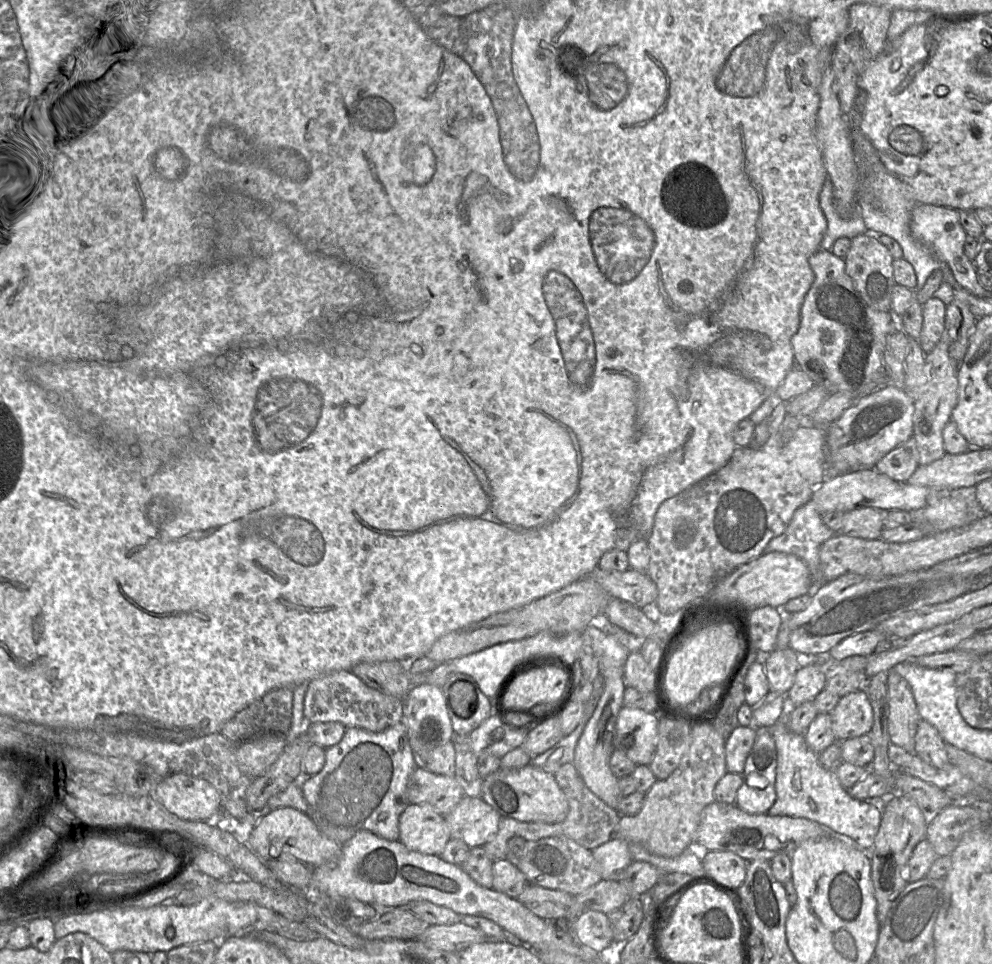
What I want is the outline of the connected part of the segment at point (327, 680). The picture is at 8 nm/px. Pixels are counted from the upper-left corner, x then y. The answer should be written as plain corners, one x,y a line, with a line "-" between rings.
340,670
308,683
303,712
306,723
340,722
346,728
381,732
403,720
404,702
368,687
351,671

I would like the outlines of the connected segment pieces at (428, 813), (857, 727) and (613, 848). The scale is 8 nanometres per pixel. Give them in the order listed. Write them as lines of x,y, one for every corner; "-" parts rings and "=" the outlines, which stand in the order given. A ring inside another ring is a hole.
409,804
399,817
399,841
409,850
440,855
451,839
443,815
428,804
=
864,689
841,697
829,714
836,741
868,734
874,722
872,704
=
613,837
608,842
594,848
592,855
602,880
623,879
627,868
634,861
629,852
629,842
618,837

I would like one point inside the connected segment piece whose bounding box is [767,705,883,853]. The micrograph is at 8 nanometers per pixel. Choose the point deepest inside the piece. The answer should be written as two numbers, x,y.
804,789

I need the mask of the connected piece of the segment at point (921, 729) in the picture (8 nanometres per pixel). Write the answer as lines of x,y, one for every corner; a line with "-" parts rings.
923,719
919,720
917,726
914,752
924,762
936,768
944,768
950,764
946,742
935,727

